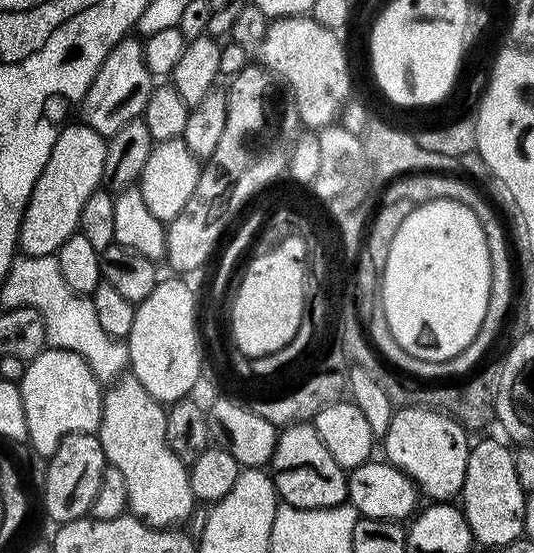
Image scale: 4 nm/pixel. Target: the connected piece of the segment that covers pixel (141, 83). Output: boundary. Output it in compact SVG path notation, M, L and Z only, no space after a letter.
M133 35L124 36L106 55L81 104L82 122L105 137L117 133L127 122L140 118L155 83L144 61L144 44Z

